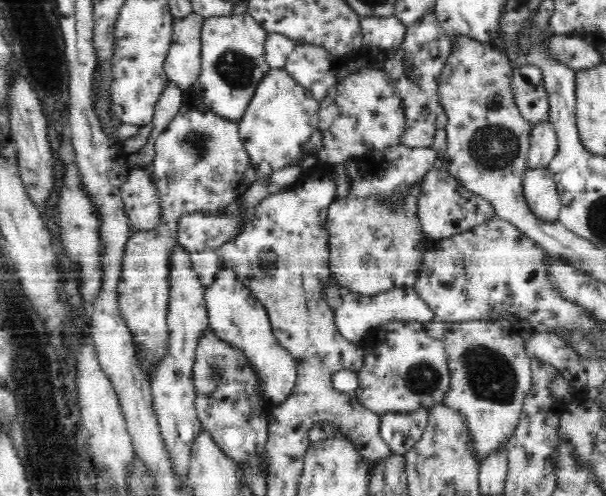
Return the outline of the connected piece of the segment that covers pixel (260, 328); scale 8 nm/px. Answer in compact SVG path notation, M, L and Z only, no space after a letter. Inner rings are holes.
M225 271L221 275L217 275L215 283L211 285L205 292L205 301L207 304L208 320L210 323L210 332L220 343L228 345L231 349L234 349L248 365L248 369L252 371L252 375L255 376L256 391L260 401L267 401L269 408L279 408L285 401L291 397L293 389L295 387L296 371L295 371L295 359L289 355L275 339L272 327L270 326L267 312L261 307L261 304L251 295L251 292L235 279L235 276L230 271Z

